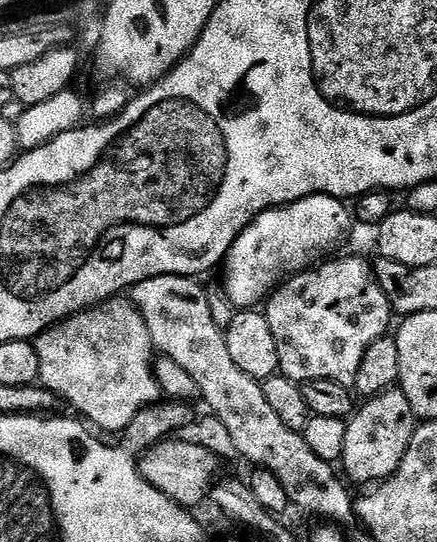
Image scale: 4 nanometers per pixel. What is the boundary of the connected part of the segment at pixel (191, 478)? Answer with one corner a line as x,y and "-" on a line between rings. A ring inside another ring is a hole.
170,436
150,447
138,459
138,470
144,480
152,484
152,488
164,492
164,496
168,496
173,502
187,508
195,508
194,506
200,505
205,498
207,501
211,497
212,487
219,477
220,459
196,440
181,442
178,438
180,437

